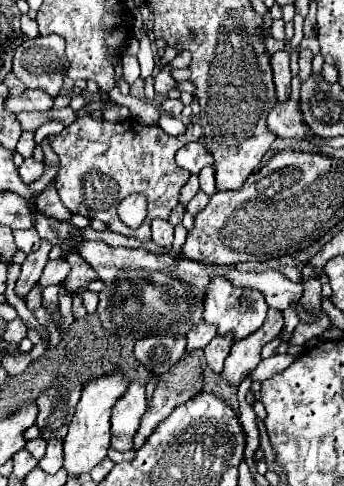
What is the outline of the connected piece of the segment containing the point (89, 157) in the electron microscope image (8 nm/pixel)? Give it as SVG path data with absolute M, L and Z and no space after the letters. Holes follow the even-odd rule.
M89 115L79 117L59 135L49 137L53 151L61 159L61 169L55 179L59 197L71 213L99 219L119 235L151 241L151 221L155 217L169 219L171 209L177 205L179 189L191 175L175 163L175 153L189 141L199 141L199 137L201 127L195 123L187 125L187 131L181 135L167 135L159 125L141 125L131 117L115 123L93 121ZM133 193L147 197L147 221L137 229L127 227L117 213L119 203Z

